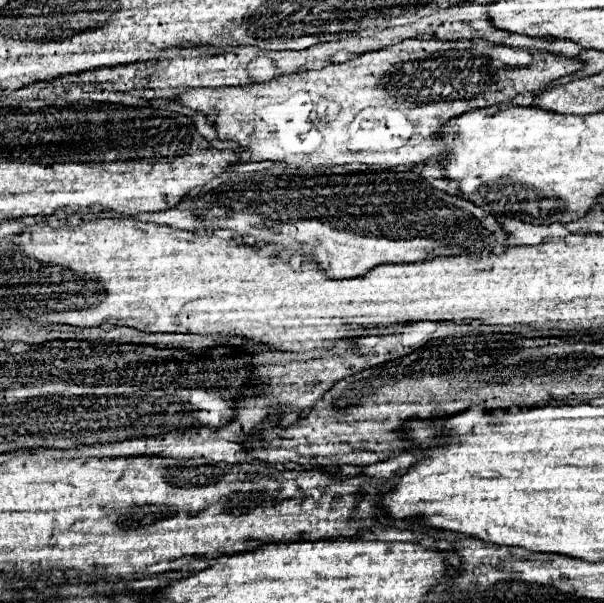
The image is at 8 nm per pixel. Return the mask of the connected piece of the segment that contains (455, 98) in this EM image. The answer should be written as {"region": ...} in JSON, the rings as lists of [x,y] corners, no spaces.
{"region":[[[404,40],[384,50],[360,54],[344,64],[278,76],[262,84],[238,88],[188,88],[178,100],[192,110],[216,114],[218,120],[214,126],[220,140],[230,140],[240,148],[248,148],[244,152],[252,152],[252,162],[272,160],[314,168],[352,162],[416,166],[444,152],[444,144],[436,140],[436,130],[450,118],[458,118],[490,104],[508,102],[522,92],[542,92],[552,80],[574,74],[584,66],[578,58],[566,58],[548,50],[532,50],[530,54],[536,54],[530,66],[512,68],[490,58],[490,42]]]}

